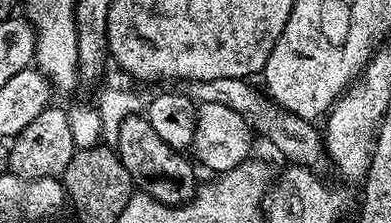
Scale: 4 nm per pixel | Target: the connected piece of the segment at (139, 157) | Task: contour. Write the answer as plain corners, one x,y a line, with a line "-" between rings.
138,112
121,122
115,137
115,149
119,153
121,164
129,168
132,183
150,198
155,198
166,206
182,206
195,195
196,167
192,159
186,153
169,148
165,140
162,140
161,136
154,131
153,126
149,124
146,115

